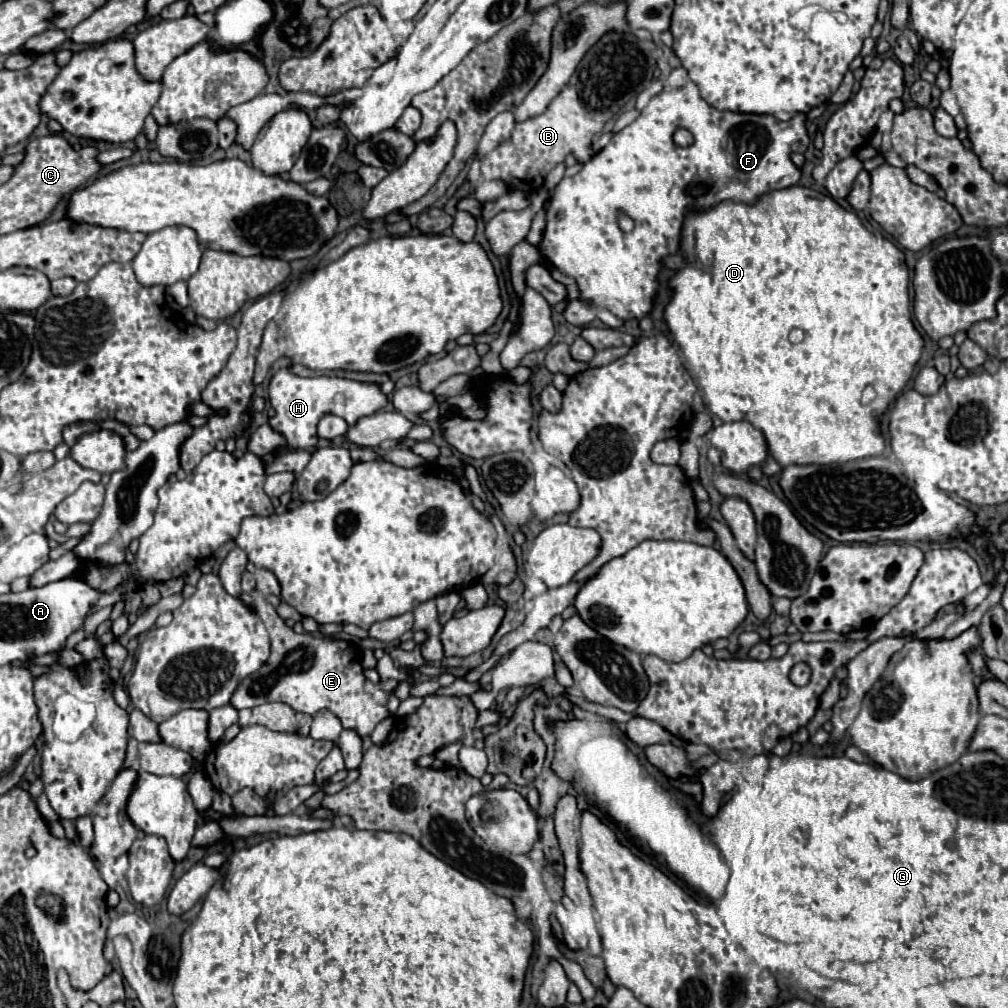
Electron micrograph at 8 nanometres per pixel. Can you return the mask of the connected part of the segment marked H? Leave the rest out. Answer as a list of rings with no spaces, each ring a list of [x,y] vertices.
[[[279,370],[269,384],[269,404],[275,410],[275,416],[269,418],[269,426],[285,436],[289,450],[313,448],[319,442],[317,424],[321,416],[325,414],[341,416],[349,426],[353,426],[359,418],[371,416],[377,410],[385,408],[387,402],[389,402],[387,394],[383,394],[379,384],[373,382],[357,382],[337,376],[301,378],[289,370]]]

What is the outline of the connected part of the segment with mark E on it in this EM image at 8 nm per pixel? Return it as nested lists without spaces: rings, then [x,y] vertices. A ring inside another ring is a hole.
[[[263,598],[257,602],[257,612],[271,636],[271,656],[261,670],[241,680],[231,698],[235,708],[241,710],[265,702],[285,702],[293,710],[305,714],[331,710],[343,722],[345,730],[355,730],[361,738],[369,736],[373,728],[387,718],[387,708],[377,704],[363,686],[365,676],[355,644],[341,638],[313,636],[309,632],[297,634]]]

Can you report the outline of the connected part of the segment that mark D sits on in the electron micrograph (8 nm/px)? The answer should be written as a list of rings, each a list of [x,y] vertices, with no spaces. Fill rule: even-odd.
[[[789,186],[761,194],[755,204],[721,202],[709,210],[689,212],[681,228],[681,252],[685,256],[685,264],[675,272],[675,276],[669,278],[673,296],[665,306],[663,318],[673,340],[685,354],[689,370],[699,380],[709,412],[723,422],[735,422],[739,416],[753,422],[765,434],[769,454],[783,468],[791,464],[829,464],[881,456],[885,442],[879,434],[879,420],[909,382],[923,348],[923,338],[915,330],[909,316],[909,272],[905,266],[905,254],[893,242],[883,238],[869,222],[861,222],[855,212],[847,212],[831,196],[819,194],[805,186]],[[869,384],[873,388],[867,388],[867,398],[861,398],[861,392]]]

